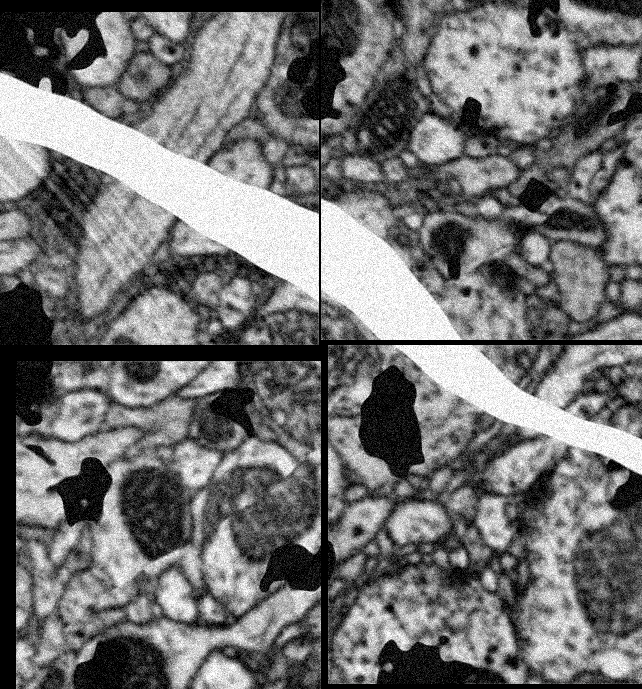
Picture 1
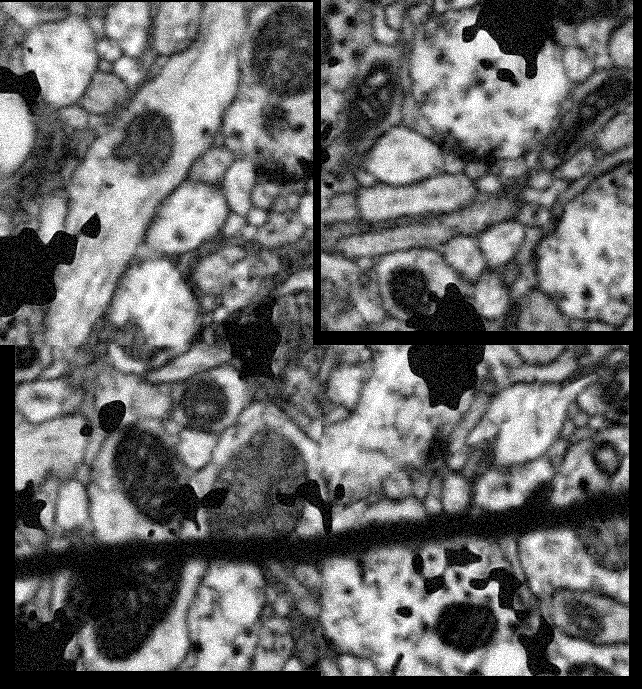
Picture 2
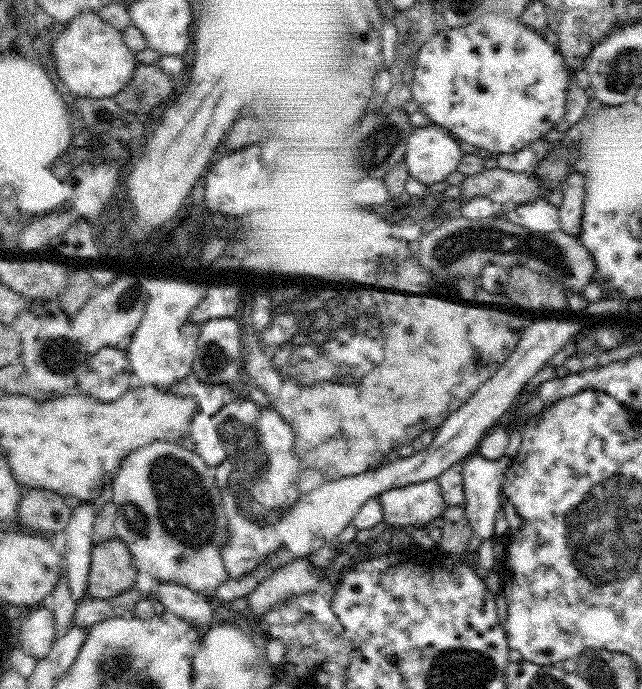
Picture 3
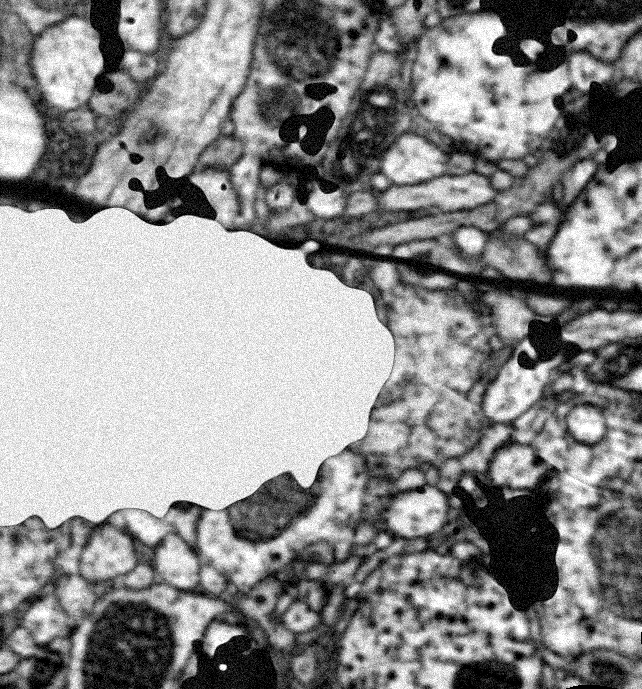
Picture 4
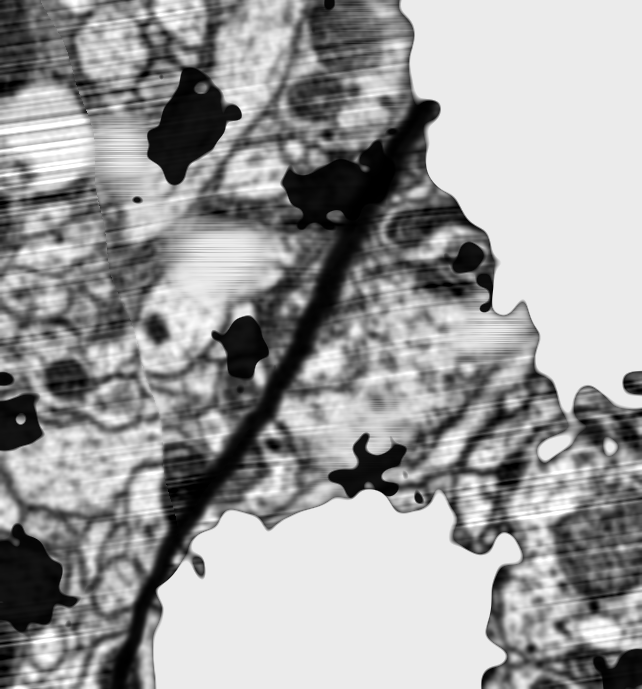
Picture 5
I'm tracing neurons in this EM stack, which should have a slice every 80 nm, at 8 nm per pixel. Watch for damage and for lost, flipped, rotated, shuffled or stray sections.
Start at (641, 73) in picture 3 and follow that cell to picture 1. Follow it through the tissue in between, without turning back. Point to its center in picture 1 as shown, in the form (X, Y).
(606, 64)

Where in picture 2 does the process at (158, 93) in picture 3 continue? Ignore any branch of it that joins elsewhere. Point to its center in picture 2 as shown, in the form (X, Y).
(107, 91)

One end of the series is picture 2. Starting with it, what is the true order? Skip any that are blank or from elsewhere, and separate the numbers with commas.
2, 4, 1, 5, 3

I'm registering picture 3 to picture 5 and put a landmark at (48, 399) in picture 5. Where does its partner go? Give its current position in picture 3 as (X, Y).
(36, 373)

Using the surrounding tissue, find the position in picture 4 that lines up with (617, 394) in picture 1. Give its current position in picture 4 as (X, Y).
(578, 392)

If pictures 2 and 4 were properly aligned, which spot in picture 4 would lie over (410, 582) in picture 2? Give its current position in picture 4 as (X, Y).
(430, 644)

